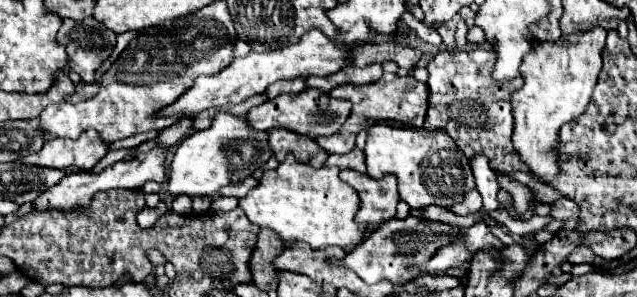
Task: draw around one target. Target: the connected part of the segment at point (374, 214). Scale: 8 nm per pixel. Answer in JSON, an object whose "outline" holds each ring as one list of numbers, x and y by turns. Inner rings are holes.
{"outline":[[343,169,339,177,359,191,361,209,357,211,357,221,365,225,381,225,395,217,395,207,399,201,395,175,371,179,369,175,361,175,353,169]]}

